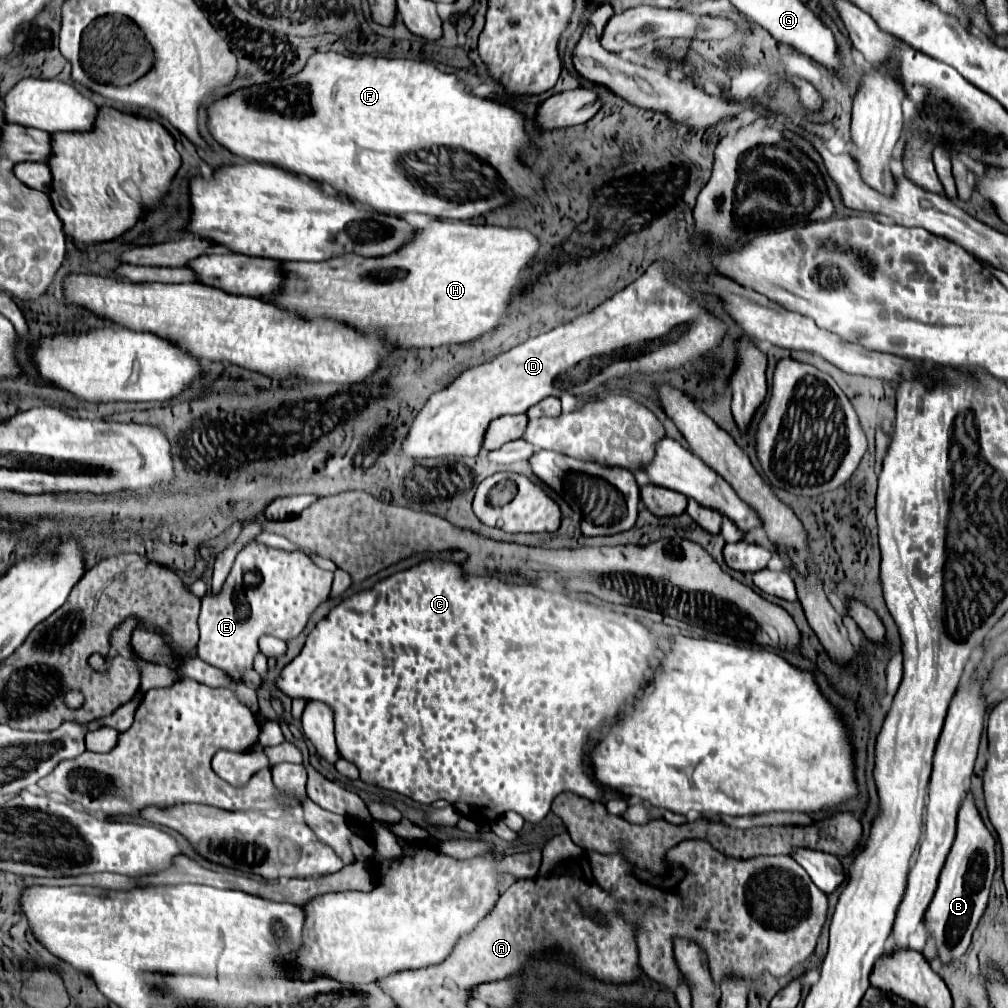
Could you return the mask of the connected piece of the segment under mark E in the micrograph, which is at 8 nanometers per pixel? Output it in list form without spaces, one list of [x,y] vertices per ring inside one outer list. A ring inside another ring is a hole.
[[[262,543],[246,545],[218,593],[208,593],[200,611],[198,657],[226,671],[234,685],[244,683],[244,671],[254,667],[258,639],[272,635],[278,639],[298,637],[312,613],[330,595],[332,573],[320,569],[302,551],[284,551]]]

